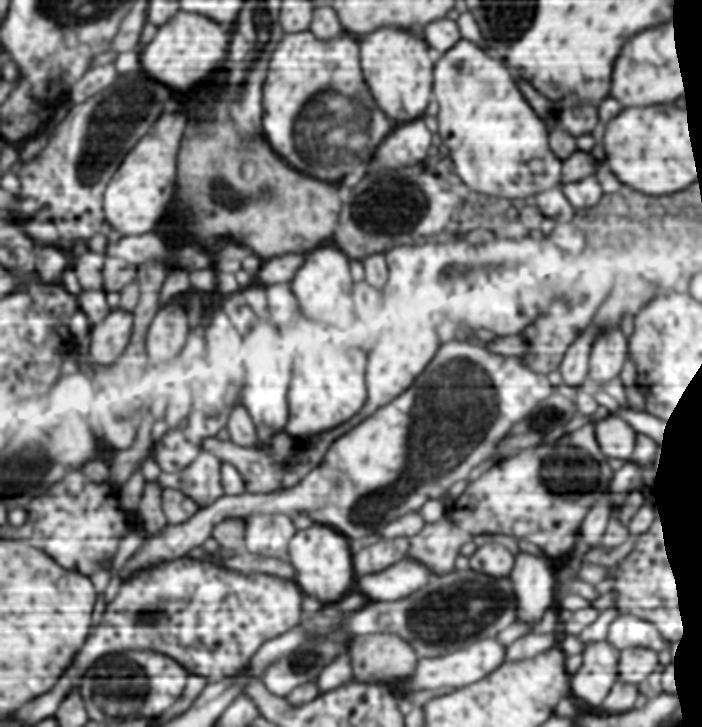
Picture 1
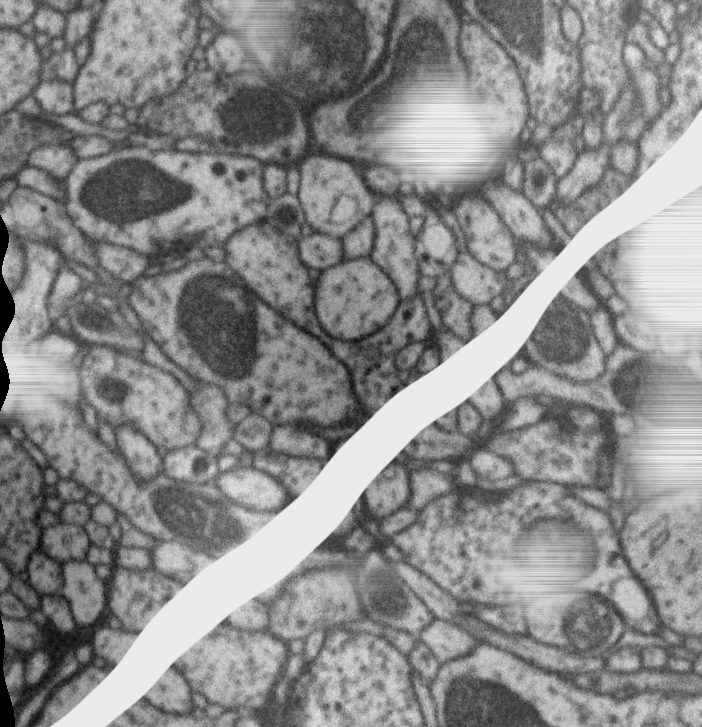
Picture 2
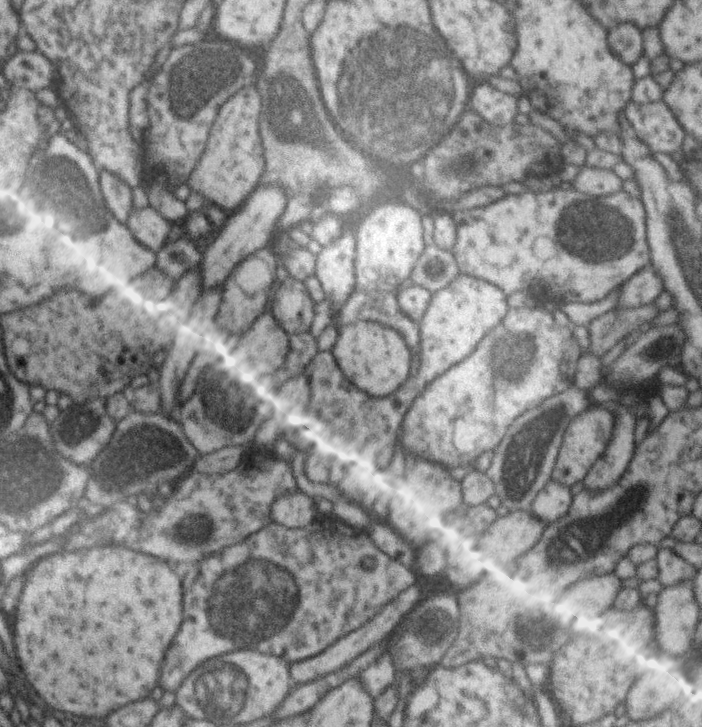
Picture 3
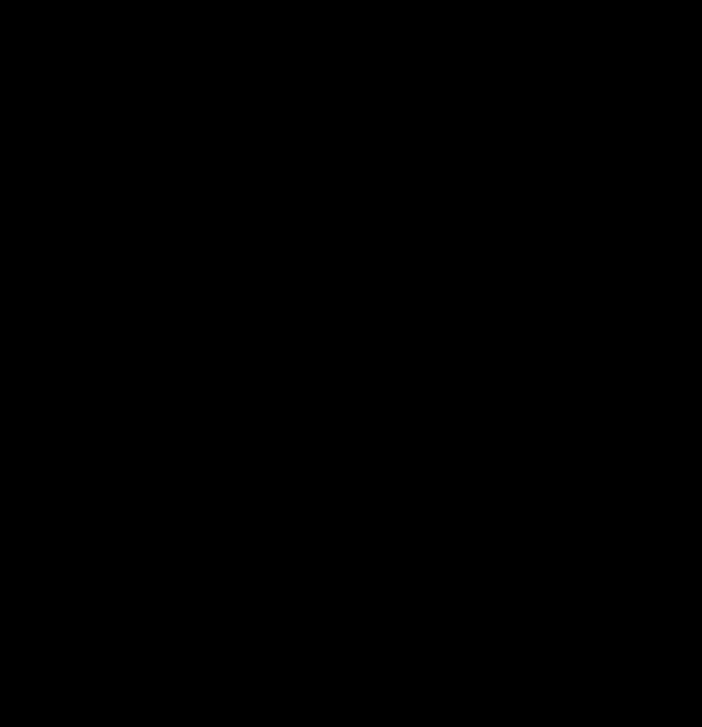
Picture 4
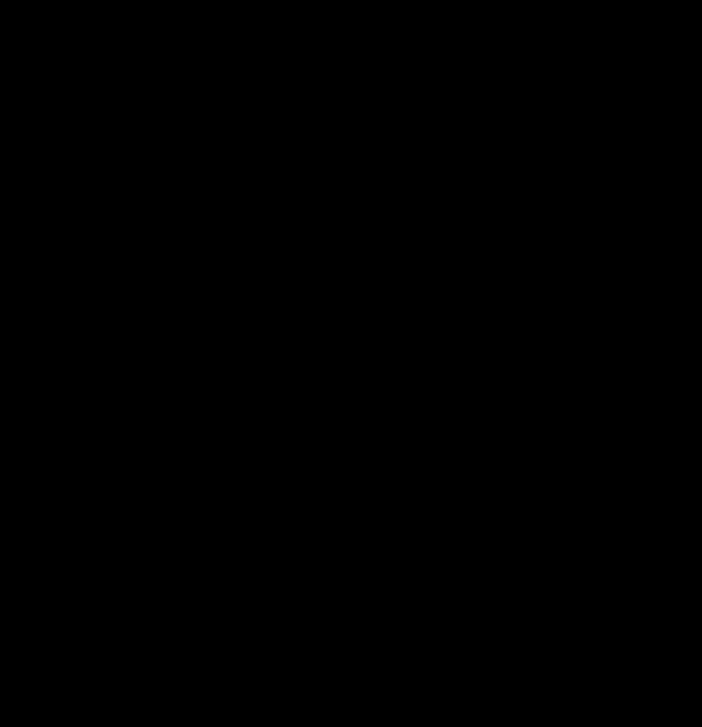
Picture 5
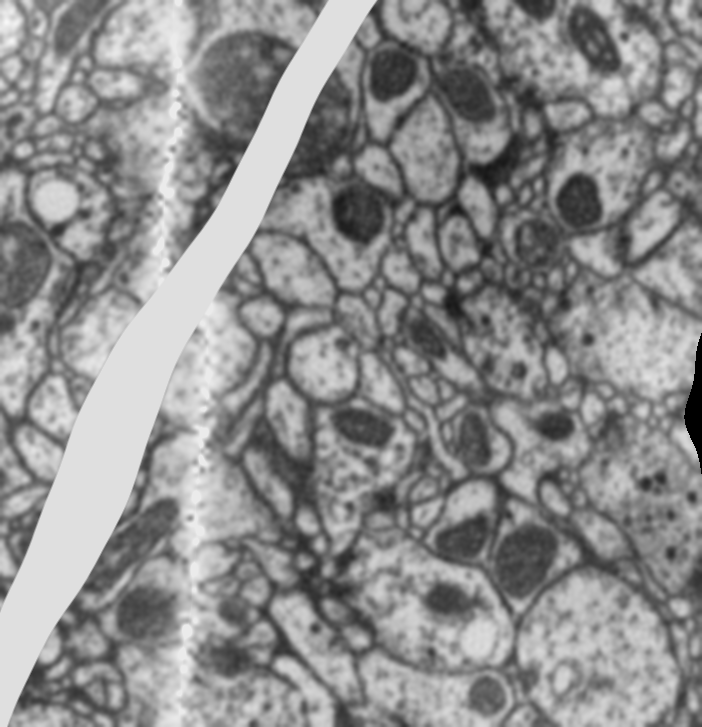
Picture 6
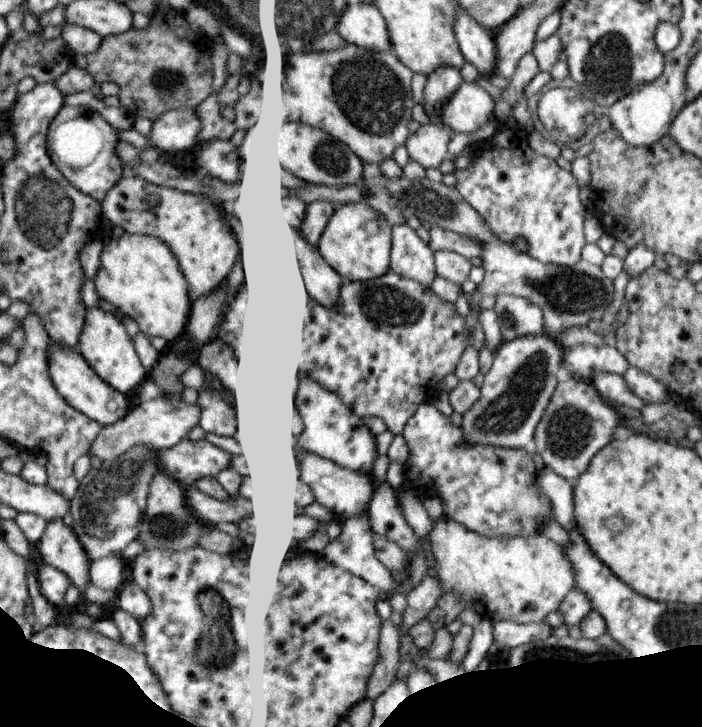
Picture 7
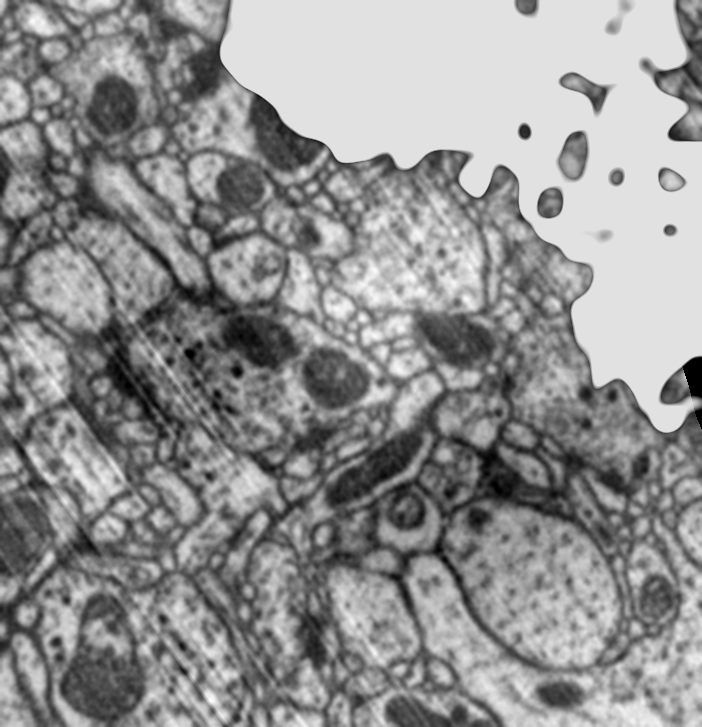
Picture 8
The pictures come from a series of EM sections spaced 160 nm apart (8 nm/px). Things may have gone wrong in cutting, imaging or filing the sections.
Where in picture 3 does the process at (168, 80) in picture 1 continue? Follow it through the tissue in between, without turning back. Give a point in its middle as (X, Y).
(253, 8)

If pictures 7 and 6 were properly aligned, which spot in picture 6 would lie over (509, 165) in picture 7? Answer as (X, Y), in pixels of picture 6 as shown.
(485, 290)

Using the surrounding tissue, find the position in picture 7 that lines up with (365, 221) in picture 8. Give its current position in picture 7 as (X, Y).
(461, 179)

